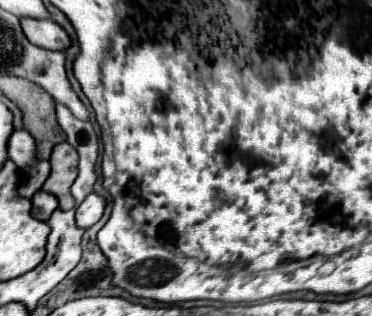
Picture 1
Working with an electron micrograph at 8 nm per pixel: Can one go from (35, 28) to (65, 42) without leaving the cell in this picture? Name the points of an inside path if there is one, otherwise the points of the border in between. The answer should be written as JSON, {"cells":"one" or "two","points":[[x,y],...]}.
{"cells":"one","points":[[61,46]]}

